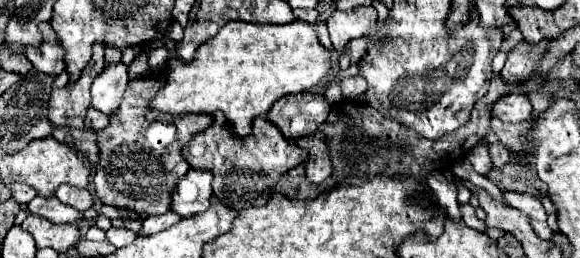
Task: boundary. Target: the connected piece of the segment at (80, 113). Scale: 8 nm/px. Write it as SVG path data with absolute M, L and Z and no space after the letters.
M94 46L94 56L82 70L78 82L74 82L72 88L52 90L46 114L52 126L82 128L90 108L90 86L94 78L102 72L102 68L104 68L104 46Z

